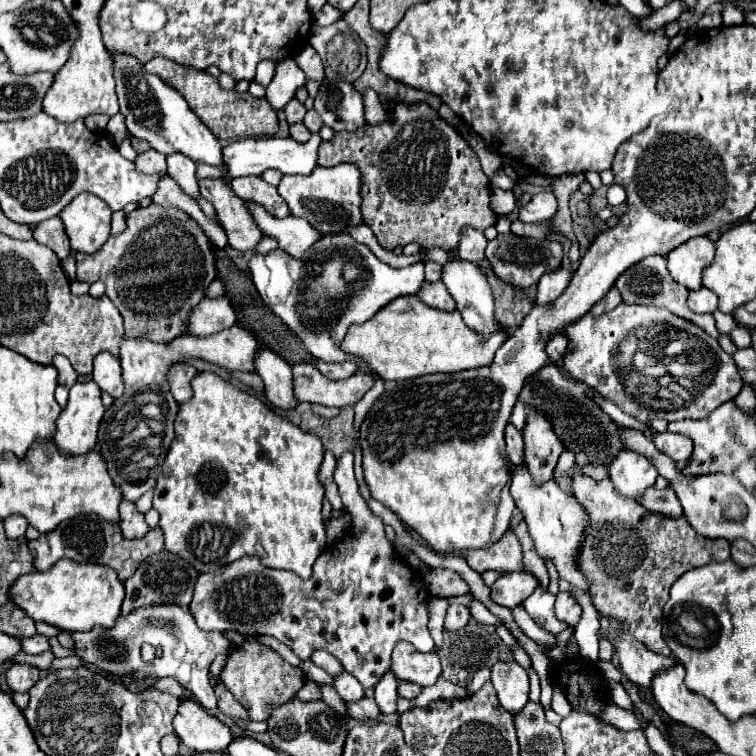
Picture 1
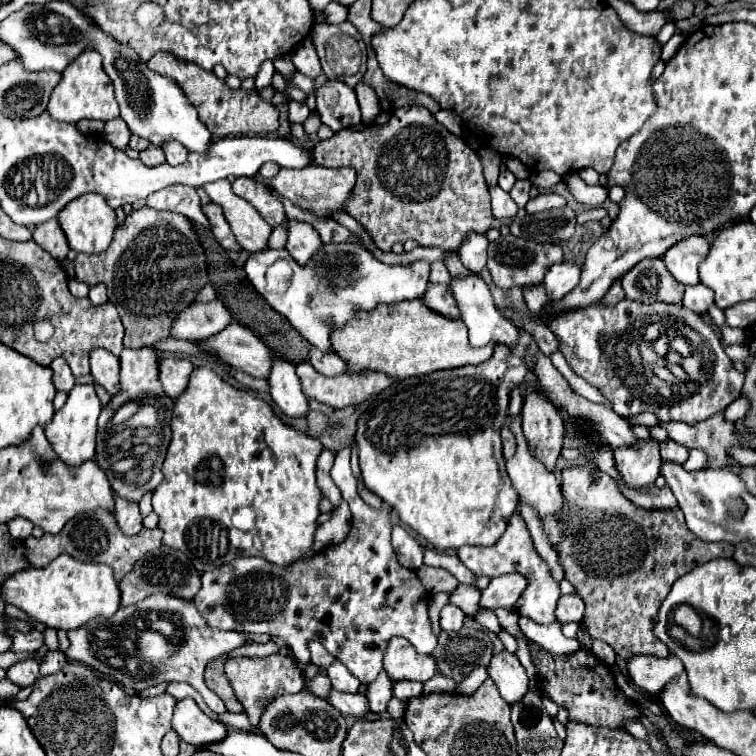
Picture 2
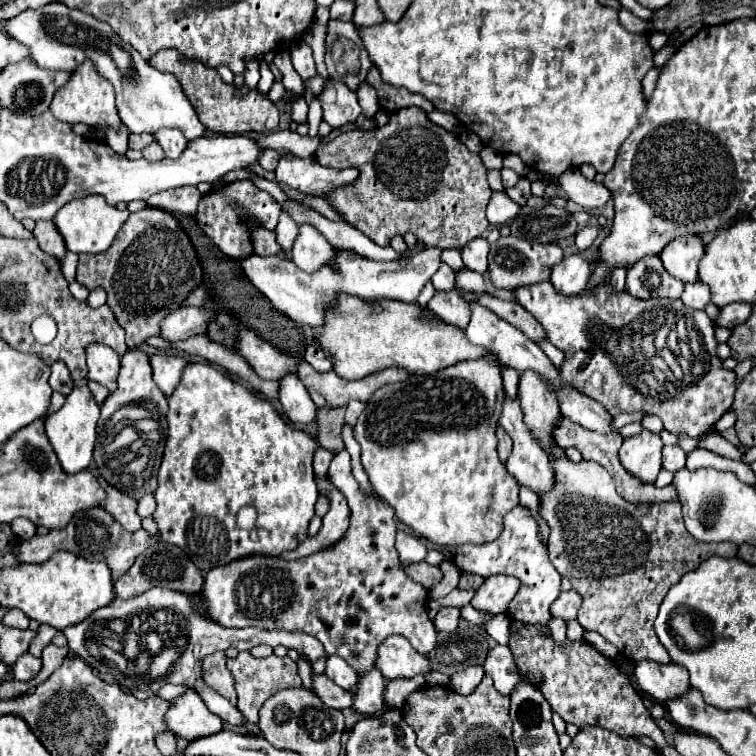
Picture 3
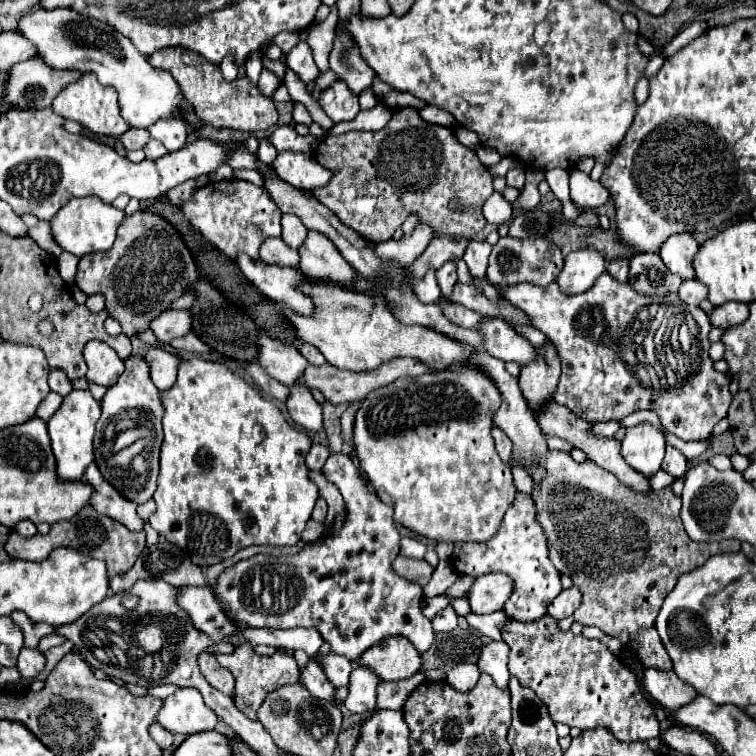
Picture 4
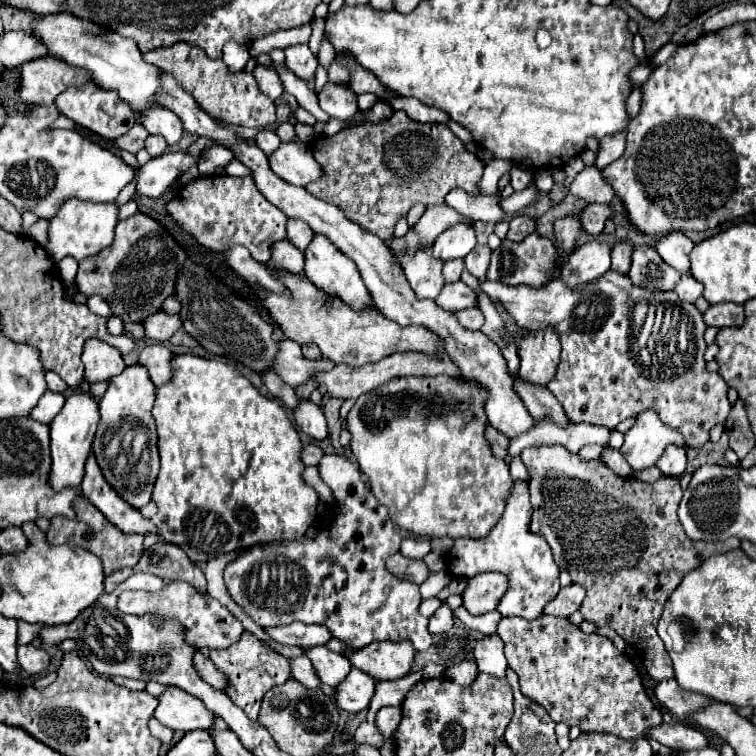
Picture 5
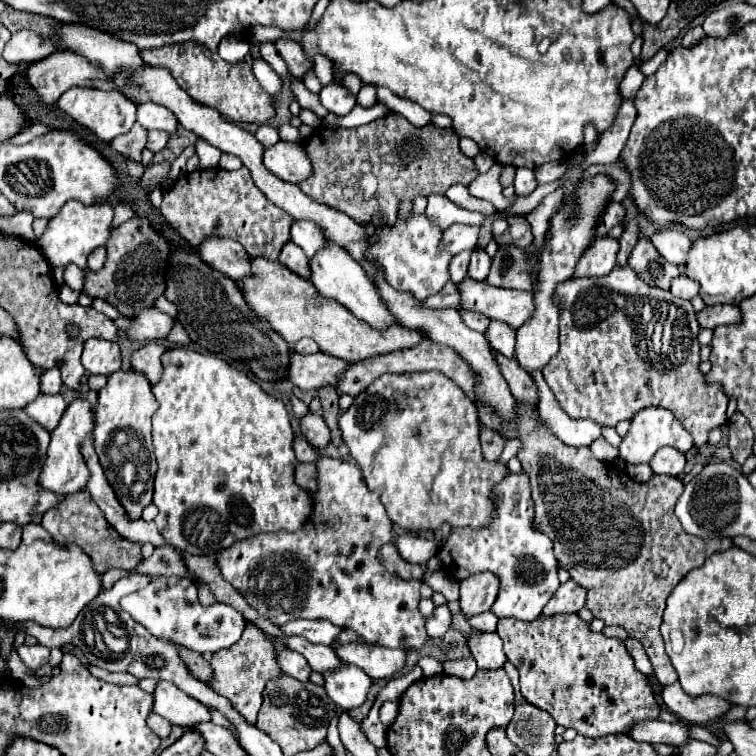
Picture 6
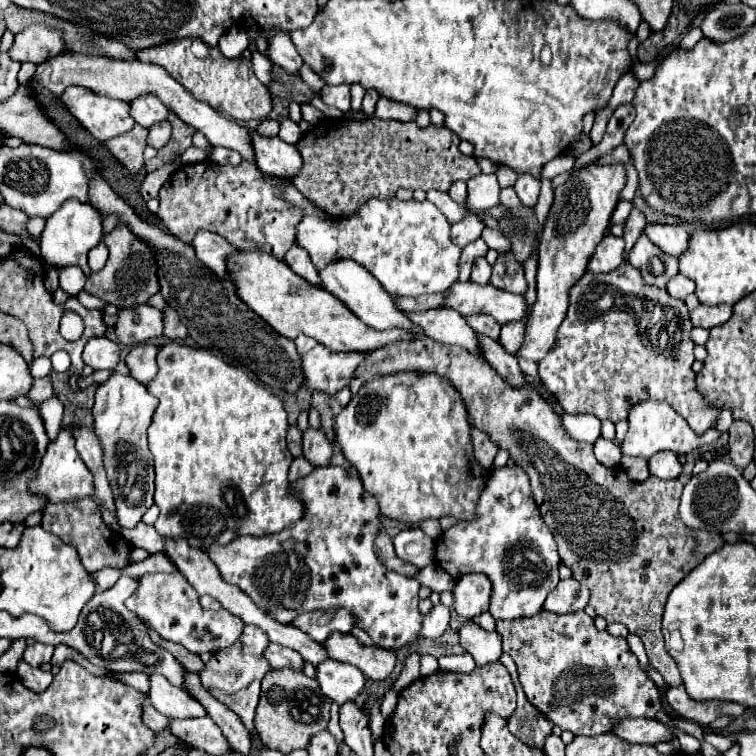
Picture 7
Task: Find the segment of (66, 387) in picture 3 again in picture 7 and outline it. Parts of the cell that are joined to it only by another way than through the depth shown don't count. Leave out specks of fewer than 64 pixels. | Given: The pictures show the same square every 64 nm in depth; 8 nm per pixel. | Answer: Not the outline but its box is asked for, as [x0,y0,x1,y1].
[28,376,54,404]

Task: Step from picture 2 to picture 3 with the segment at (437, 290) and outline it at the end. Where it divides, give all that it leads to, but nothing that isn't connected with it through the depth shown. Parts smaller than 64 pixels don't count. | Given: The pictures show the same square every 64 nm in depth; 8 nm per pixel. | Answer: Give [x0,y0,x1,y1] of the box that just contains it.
[428,290,470,328]

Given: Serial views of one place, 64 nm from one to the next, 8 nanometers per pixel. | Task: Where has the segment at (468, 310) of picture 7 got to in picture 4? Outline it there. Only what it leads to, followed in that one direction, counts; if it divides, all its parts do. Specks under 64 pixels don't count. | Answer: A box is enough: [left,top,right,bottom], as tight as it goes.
[492,272,732,442]

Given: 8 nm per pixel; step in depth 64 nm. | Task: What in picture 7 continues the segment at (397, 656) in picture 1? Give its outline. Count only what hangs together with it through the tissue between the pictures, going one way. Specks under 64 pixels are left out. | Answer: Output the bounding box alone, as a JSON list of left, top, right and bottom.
[324,632,396,680]

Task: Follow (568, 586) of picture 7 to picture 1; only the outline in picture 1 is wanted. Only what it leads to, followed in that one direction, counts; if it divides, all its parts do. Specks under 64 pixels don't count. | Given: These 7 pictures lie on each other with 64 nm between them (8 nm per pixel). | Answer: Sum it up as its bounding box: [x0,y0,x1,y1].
[556,592,582,626]

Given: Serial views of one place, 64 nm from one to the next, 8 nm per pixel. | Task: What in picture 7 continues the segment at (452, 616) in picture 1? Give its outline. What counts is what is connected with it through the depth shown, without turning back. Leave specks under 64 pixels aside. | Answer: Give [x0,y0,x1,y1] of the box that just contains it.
[420,604,450,636]

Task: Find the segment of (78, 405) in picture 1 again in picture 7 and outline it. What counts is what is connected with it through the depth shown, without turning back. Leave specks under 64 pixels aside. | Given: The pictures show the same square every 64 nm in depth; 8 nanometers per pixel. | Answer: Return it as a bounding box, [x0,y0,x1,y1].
[28,428,94,504]

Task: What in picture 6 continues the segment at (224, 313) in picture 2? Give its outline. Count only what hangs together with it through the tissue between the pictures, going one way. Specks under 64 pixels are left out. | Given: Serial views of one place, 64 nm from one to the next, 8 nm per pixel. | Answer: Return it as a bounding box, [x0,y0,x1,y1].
[126,308,172,340]

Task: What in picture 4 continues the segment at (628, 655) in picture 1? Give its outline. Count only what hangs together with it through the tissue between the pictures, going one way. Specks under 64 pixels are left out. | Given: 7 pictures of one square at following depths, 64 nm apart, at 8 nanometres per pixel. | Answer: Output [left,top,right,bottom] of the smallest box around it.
[644,668,696,712]

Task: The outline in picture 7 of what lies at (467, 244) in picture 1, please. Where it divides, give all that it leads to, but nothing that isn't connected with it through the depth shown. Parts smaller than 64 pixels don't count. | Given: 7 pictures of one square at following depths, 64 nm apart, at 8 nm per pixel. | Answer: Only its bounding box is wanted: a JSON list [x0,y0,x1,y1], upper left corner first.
[470,258,490,284]

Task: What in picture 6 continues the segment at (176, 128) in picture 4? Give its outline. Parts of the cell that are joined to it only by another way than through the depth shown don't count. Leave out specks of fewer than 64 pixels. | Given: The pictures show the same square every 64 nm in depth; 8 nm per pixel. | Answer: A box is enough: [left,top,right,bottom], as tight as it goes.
[136,102,178,134]

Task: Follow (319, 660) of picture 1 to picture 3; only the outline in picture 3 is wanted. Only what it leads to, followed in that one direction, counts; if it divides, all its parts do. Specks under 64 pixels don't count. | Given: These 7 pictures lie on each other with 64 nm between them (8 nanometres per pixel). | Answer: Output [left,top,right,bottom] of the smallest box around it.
[64,588,324,736]

